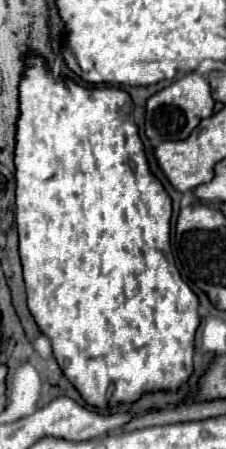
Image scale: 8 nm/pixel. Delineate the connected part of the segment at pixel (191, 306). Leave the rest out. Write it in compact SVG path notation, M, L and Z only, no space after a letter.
M26 58L26 74L20 82L20 120L16 130L16 222L20 234L20 258L24 266L24 282L28 294L28 308L44 336L52 342L54 358L62 368L64 376L74 384L80 396L94 408L108 410L122 404L132 404L140 400L146 392L178 392L180 386L194 372L194 336L200 324L198 298L180 278L174 266L174 256L170 250L170 216L172 204L170 196L164 192L162 184L152 176L142 140L138 136L138 126L132 122L132 100L128 92L118 88L86 88L72 80L56 80L46 70L42 58Z

